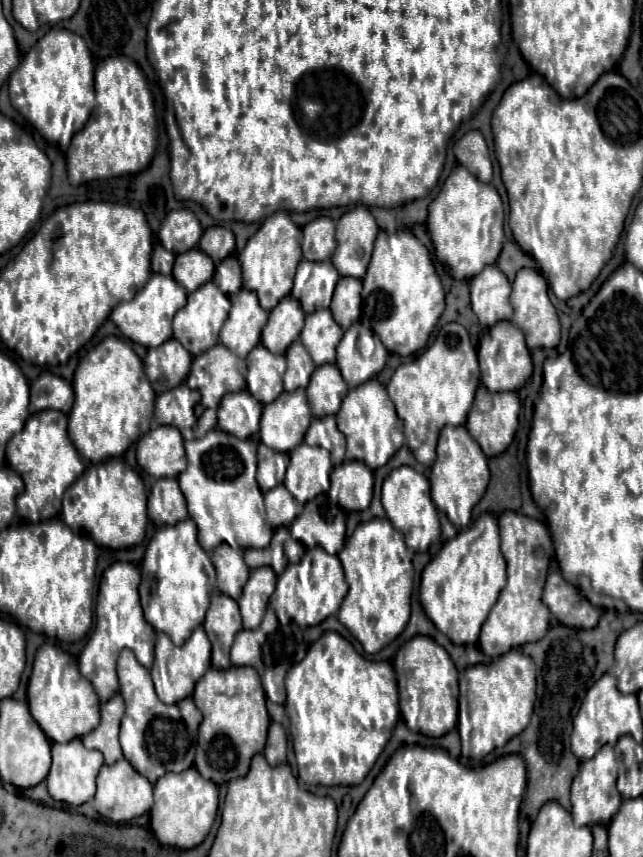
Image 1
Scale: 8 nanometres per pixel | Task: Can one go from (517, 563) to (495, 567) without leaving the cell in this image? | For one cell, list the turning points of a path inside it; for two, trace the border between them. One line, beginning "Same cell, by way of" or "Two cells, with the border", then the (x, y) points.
Two cells, with the border (485, 621), (507, 581), (507, 565), (502, 553), (502, 540), (499, 534), (497, 516)

